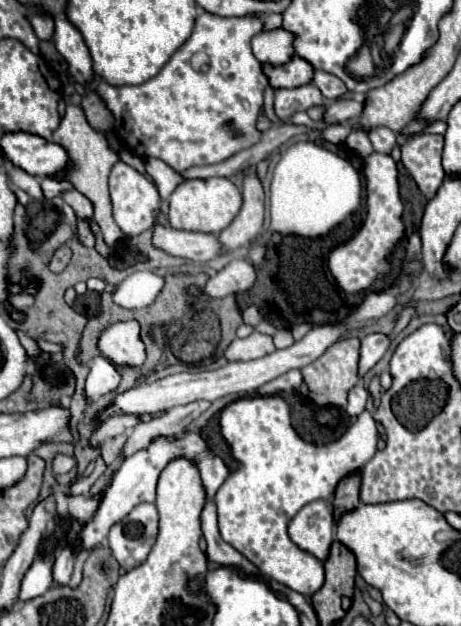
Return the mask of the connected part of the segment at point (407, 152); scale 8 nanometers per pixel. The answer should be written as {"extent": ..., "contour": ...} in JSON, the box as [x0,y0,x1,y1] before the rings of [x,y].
{"extent":[401,134,445,198],"contour":[[[419,134],[415,138],[419,138],[421,143],[413,141],[402,146],[401,162],[417,182],[421,194],[431,198],[445,178],[445,170],[441,166],[443,136]]]}

